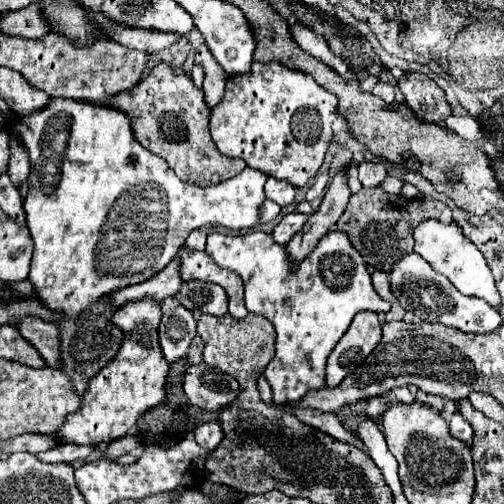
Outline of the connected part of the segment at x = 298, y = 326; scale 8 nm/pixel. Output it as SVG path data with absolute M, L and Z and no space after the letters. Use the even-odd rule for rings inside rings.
M213 232L207 236L207 252L221 268L233 270L243 278L247 310L269 318L277 330L277 354L265 368L265 378L273 390L273 404L277 406L297 402L309 390L325 386L327 356L347 332L357 312L389 312L391 308L375 292L371 274L345 232L329 232L299 264L289 260L286 246L277 244L265 232L249 232L245 236Z

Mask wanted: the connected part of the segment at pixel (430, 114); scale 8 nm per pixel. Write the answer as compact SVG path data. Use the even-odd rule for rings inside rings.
M407 74L399 80L399 88L403 90L405 102L417 120L425 120L427 124L441 124L453 114L445 92L425 74Z

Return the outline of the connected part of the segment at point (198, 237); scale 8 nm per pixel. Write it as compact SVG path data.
M193 230L187 240L185 240L185 246L191 248L191 250L205 250L205 232L203 230Z

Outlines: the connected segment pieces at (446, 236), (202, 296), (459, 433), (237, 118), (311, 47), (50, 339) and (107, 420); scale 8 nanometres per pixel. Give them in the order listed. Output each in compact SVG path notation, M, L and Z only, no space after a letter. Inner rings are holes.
M427 218L421 220L415 230L413 230L413 240L415 246L413 250L423 256L439 274L447 276L451 284L465 296L477 296L489 302L495 310L499 310L501 296L495 288L495 280L491 276L491 270L483 258L483 254L473 246L473 242L463 234L461 226L451 222L451 224L441 224L437 218Z
M199 280L183 282L175 298L191 312L199 310L201 314L211 314L211 316L227 314L225 290L213 282L199 282Z
M453 414L451 420L449 420L449 430L451 430L451 436L453 438L459 438L463 442L471 442L471 436L473 436L473 430L471 426L461 418L461 414Z
M253 62L251 72L229 76L225 84L225 96L211 114L211 136L219 152L231 158L241 158L249 168L265 172L277 180L285 180L295 188L309 184L323 164L325 152L331 144L331 124L337 118L337 98L321 88L313 76L285 68L279 62L261 64Z
M303 28L303 30L295 30L293 32L293 38L295 38L295 42L305 50L305 52L309 52L311 56L315 56L315 58L319 58L321 62L325 62L325 64L329 64L329 68L333 68L337 74L347 74L347 64L339 58L339 56L335 56L333 52L331 52L331 48L329 48L329 44L327 44L327 40L323 38L323 36L319 36L319 34L315 34L313 30L307 30L307 28Z
M25 318L17 324L19 334L41 354L47 366L61 368L59 360L59 330L55 322L45 322L37 318Z
M141 298L121 306L113 324L123 330L123 340L117 356L89 380L89 388L81 398L81 408L69 414L63 426L53 434L61 444L101 444L127 436L137 418L163 402L169 364L161 352L159 328L161 304L153 298Z

